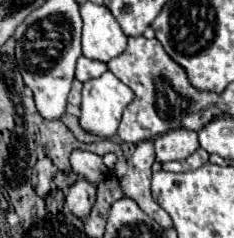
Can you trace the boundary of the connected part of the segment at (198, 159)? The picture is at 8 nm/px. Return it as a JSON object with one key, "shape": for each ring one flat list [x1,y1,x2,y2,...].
{"shape":[[199,148,197,152,193,152,193,154,189,156,189,160,183,160,183,162,181,162,181,172,195,170,195,168,203,166,205,162,209,162,209,154,207,154,203,148]]}

